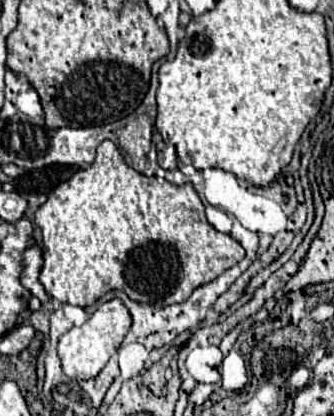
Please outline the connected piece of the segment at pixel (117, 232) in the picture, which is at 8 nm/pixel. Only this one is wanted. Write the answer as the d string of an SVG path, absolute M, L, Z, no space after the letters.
M110 140L98 146L96 160L90 168L78 170L70 180L59 183L50 192L48 200L36 210L34 222L42 228L46 246L40 282L52 300L82 308L92 306L110 290L122 290L130 300L158 306L184 302L198 286L212 282L244 258L240 242L208 224L204 204L192 184L174 186L164 178L146 178L124 162L118 146Z

